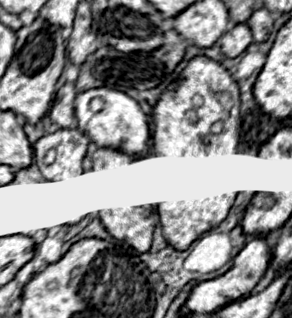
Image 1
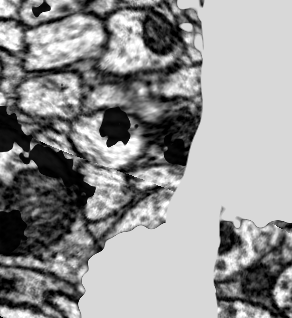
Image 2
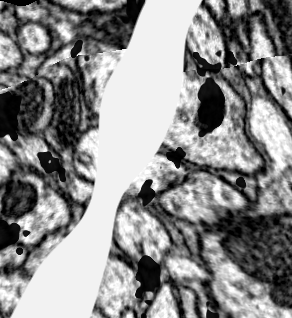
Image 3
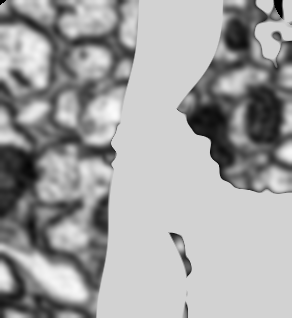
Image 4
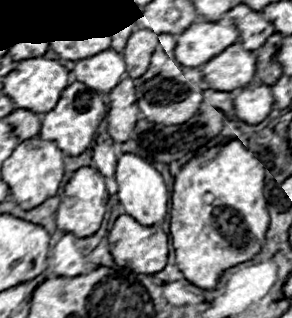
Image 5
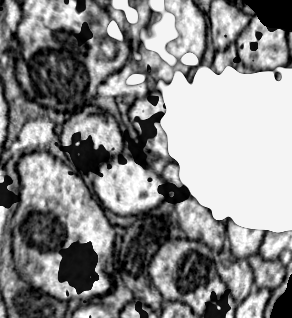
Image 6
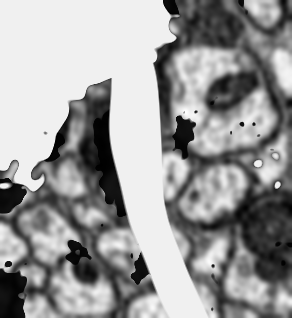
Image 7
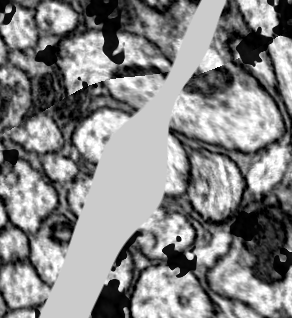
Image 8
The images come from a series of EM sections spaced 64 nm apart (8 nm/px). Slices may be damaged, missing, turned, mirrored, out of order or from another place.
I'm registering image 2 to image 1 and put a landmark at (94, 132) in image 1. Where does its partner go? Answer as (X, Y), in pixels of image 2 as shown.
(81, 131)

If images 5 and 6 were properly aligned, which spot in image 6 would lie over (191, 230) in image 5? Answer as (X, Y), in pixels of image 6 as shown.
(70, 197)

